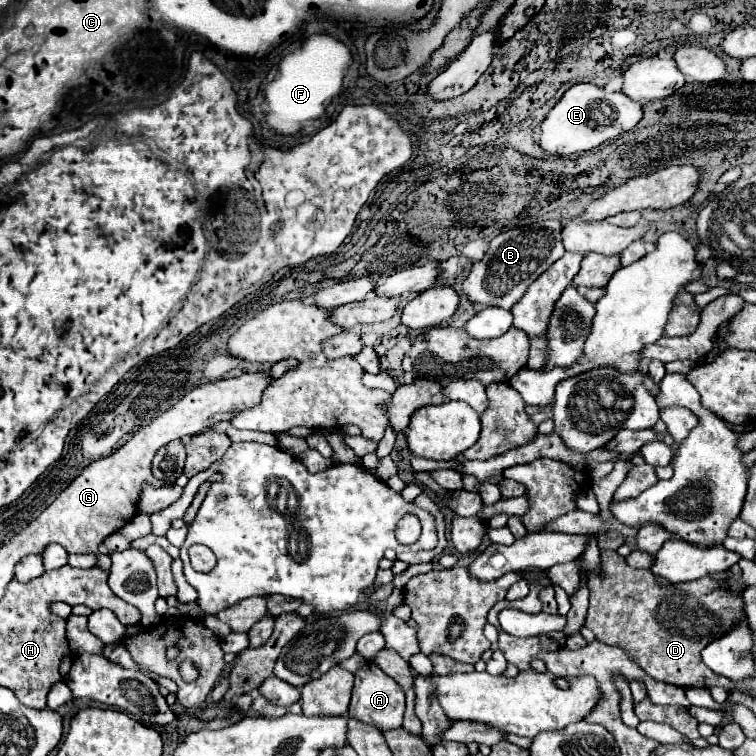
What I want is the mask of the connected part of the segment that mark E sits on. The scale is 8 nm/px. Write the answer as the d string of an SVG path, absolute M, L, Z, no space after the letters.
M573 84L563 98L551 108L539 124L537 142L543 150L561 154L561 150L593 150L609 138L627 132L643 118L641 104L627 98L623 92L605 92L595 84Z

